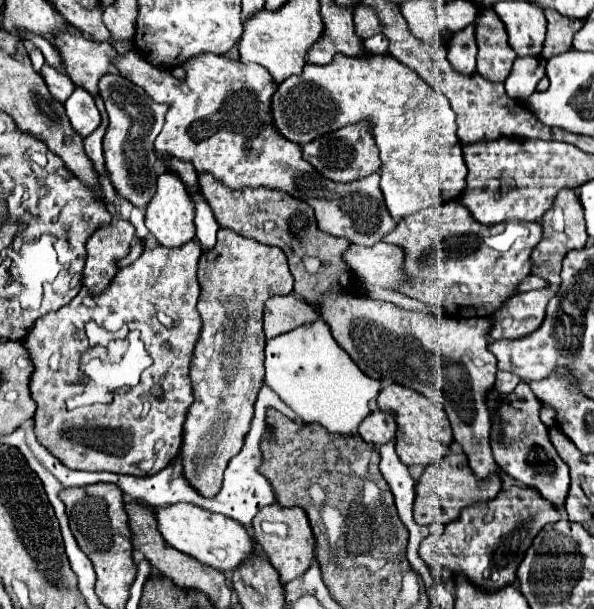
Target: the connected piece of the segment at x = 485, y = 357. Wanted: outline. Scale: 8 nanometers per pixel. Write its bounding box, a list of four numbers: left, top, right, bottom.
[320,293,500,479]

